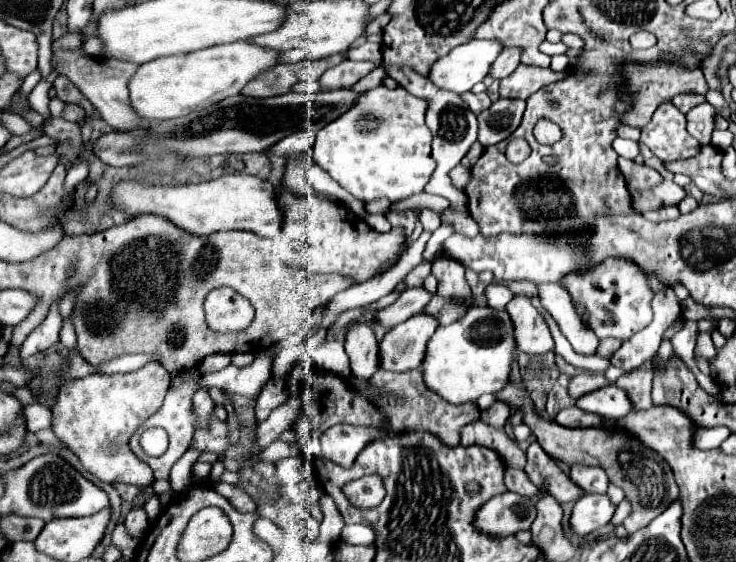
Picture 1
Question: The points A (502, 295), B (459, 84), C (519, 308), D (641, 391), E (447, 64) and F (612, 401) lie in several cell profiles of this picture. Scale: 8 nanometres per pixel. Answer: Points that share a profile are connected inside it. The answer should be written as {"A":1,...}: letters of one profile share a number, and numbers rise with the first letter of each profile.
{"A":1,"B":2,"C":3,"D":4,"E":2,"F":5}

